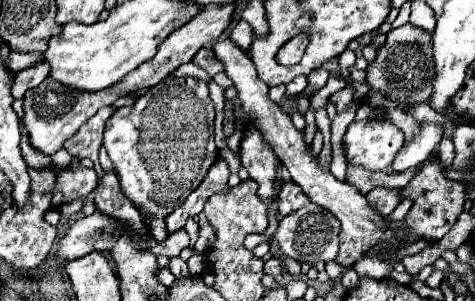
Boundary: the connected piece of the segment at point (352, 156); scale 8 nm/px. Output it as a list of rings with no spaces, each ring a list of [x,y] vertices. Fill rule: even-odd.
[[[360,120],[348,126],[344,142],[348,162],[368,170],[386,170],[394,154],[404,146],[404,136],[390,122]]]

